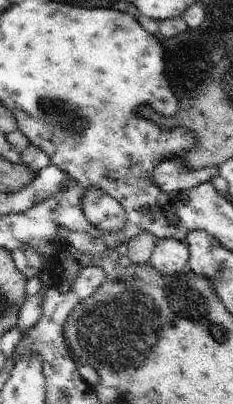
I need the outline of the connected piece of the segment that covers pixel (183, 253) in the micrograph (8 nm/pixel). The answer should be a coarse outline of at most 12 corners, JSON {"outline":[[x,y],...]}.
{"outline":[[159,239],[149,262],[162,275],[186,270],[188,246]]}

